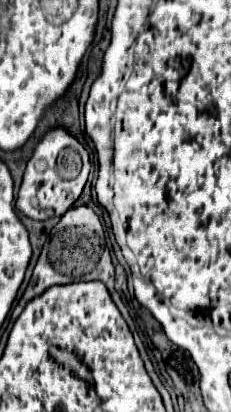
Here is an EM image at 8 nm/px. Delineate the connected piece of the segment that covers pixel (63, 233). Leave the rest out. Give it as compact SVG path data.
M86 205L72 207L54 225L50 239L44 245L42 255L38 257L38 263L32 271L32 281L28 285L28 291L24 293L24 299L32 299L52 285L66 285L76 281L102 281L110 291L114 287L114 267L110 259L110 249L106 247L104 227L98 215Z

